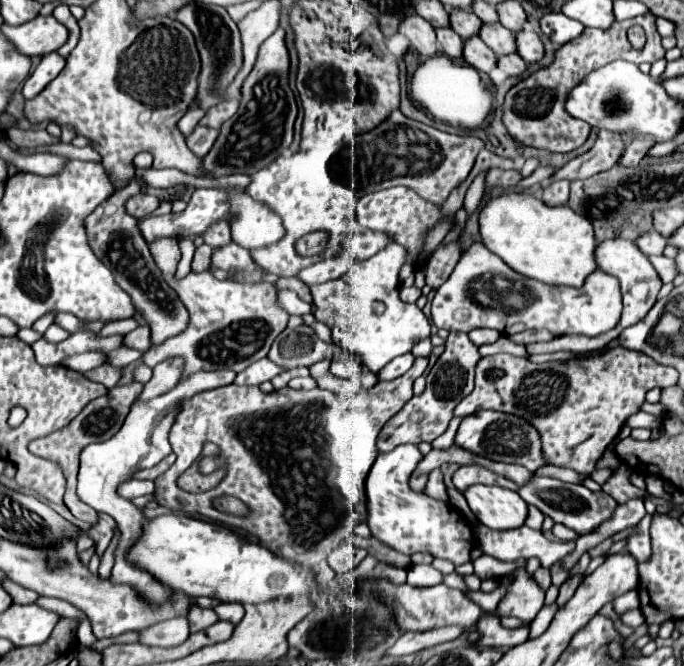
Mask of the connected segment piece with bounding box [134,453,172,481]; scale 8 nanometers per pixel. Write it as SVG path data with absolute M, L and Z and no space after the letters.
M172 453L164 459L164 463L158 463L158 465L152 467L152 469L146 469L146 471L140 471L140 473L134 473L134 477L136 477L136 479L152 479L152 481L154 481L154 479L156 479L158 475L162 475L170 465L172 465Z

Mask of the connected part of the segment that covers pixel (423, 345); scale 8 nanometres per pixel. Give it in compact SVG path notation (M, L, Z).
M426 337L426 339L418 341L418 343L412 347L410 353L412 353L414 357L428 357L430 351L432 351L432 343L430 343L430 337Z

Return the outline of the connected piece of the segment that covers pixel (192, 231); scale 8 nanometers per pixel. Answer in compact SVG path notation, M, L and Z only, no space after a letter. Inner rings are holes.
M196 187L188 207L182 213L170 213L160 217L146 217L138 221L138 229L146 243L154 243L154 239L170 237L192 237L204 233L214 221L228 219L228 201L226 193L220 189L204 189Z

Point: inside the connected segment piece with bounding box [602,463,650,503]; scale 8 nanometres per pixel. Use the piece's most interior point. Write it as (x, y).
(620, 488)

